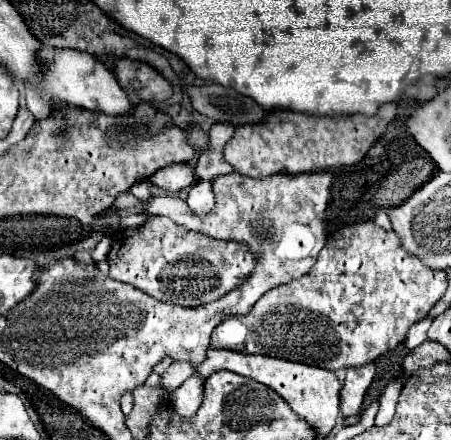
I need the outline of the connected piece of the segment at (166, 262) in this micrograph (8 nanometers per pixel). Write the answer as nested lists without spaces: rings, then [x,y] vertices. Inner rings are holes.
[[[152,215],[144,225],[136,229],[120,229],[112,235],[108,263],[114,279],[130,283],[158,301],[198,307],[220,299],[250,277],[258,261],[248,249],[248,245],[218,241],[208,235],[188,231],[168,217]]]

